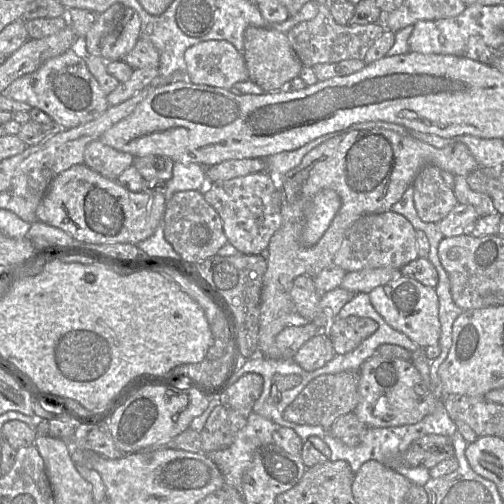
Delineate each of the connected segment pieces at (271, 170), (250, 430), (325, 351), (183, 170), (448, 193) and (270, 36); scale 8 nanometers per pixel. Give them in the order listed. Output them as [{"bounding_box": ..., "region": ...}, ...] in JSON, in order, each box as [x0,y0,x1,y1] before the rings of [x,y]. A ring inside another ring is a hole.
[{"bounding_box":[266,124,357,181],"region":[[[352,124],[343,130],[320,136],[296,150],[283,151],[269,156],[266,158],[266,171],[279,181],[288,171],[299,165],[302,158],[313,148],[331,138],[348,133],[347,130],[356,128],[356,126],[357,125]]]},{"bounding_box":[206,411,278,494],"region":[[[252,411],[246,425],[238,431],[230,446],[206,454],[222,472],[225,485],[242,494],[242,476],[255,450],[261,445],[272,443],[272,433],[278,427],[275,422]]]},{"bounding_box":[293,332,335,371],"region":[[[320,332],[304,343],[293,360],[305,371],[314,371],[335,357],[333,344],[326,332]]]},{"bounding_box":[165,162,212,200],"region":[[[174,162],[172,178],[166,181],[165,196],[168,200],[176,192],[187,190],[199,191],[204,195],[211,184],[212,182],[207,179],[202,165]]]},{"bounding_box":[412,164,458,222],"region":[[[433,164],[420,169],[412,186],[415,209],[425,222],[439,222],[458,204],[454,190],[441,176],[441,169]]]},{"bounding_box":[243,26,303,92],"region":[[[249,26],[244,33],[243,56],[249,73],[249,80],[259,85],[266,92],[279,91],[284,83],[299,77],[303,67],[287,35],[273,28]]]}]

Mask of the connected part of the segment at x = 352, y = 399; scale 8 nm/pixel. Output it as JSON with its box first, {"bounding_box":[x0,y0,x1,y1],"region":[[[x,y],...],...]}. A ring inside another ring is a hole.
{"bounding_box":[283,371,359,429],"region":[[[344,371],[324,374],[311,380],[295,400],[284,410],[283,418],[303,425],[320,425],[324,429],[346,413],[352,412],[358,403],[359,372]]]}

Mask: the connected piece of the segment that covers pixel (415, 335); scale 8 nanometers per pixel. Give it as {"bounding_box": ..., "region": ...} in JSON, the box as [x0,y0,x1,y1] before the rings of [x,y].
{"bounding_box":[369,274,441,349],"region":[[[400,274],[386,284],[374,288],[369,297],[371,304],[386,323],[408,336],[421,349],[439,344],[441,324],[435,288]]]}

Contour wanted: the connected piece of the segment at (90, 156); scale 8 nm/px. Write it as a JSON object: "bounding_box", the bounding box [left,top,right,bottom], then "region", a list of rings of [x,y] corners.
{"bounding_box":[84,139,134,180],"region":[[[100,139],[89,143],[84,151],[84,164],[111,180],[117,180],[124,170],[133,165],[134,160],[132,154],[118,151]]]}

